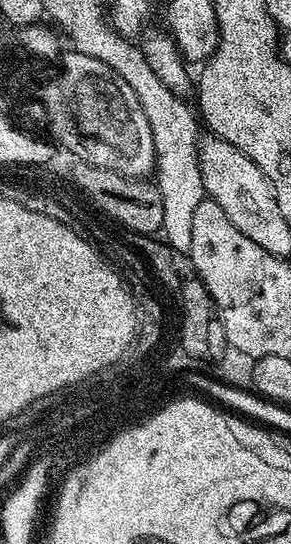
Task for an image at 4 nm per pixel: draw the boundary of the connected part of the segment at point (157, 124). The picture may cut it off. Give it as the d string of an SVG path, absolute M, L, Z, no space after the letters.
M132 40L126 43L126 58L134 58L134 66L130 66L130 70L120 70L117 74L128 84L132 84L132 92L136 92L140 108L144 108L144 116L148 116L148 124L152 128L152 144L156 148L156 185L160 200L164 200L161 233L166 234L164 242L171 251L178 253L179 250L182 256L186 256L192 248L192 215L206 197L198 163L198 118L194 115L193 108L186 103L187 99L172 92L172 88L168 88L156 76L156 72L149 67L147 58L143 56L141 47Z

